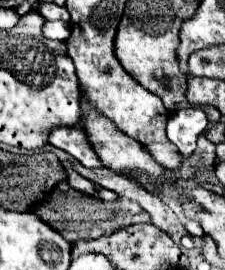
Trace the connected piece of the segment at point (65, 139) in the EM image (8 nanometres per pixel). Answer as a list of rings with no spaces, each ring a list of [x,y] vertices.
[[[62,125],[62,127],[52,127],[48,133],[48,143],[70,153],[76,157],[84,167],[88,169],[104,169],[106,165],[100,161],[100,157],[94,153],[88,135],[82,127],[76,125]]]

